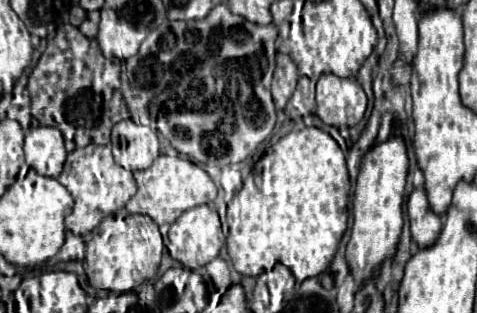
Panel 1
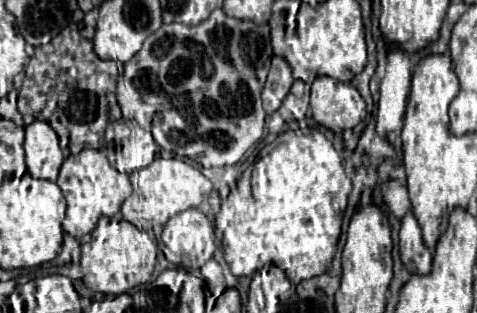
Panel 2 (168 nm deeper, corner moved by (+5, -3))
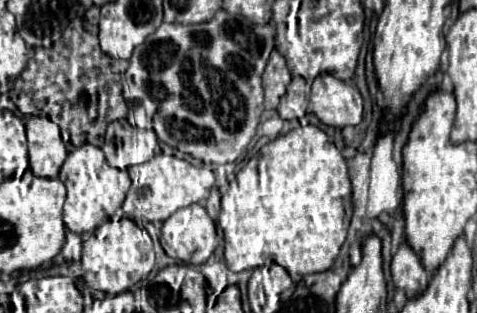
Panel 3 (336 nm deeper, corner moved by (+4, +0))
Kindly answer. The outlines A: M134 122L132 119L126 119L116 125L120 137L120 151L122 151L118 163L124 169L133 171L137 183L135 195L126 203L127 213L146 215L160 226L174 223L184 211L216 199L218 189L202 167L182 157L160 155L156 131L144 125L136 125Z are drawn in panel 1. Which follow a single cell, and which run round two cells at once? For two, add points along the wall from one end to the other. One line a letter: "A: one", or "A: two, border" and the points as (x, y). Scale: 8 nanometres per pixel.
A: two, border (159, 154), (146, 168), (133, 171)

